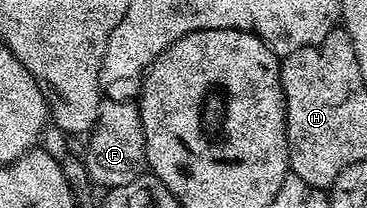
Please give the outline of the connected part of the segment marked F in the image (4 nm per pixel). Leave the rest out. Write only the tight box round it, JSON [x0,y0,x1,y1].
[85,101,146,187]

